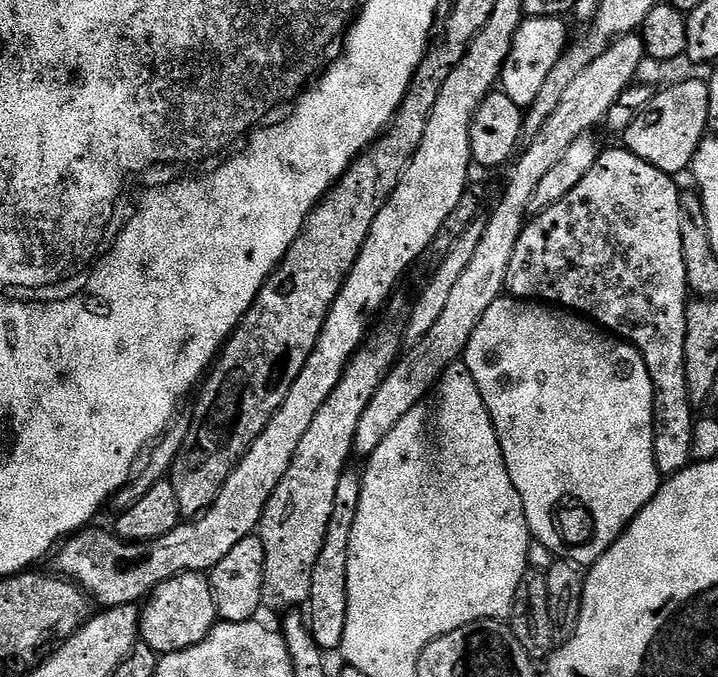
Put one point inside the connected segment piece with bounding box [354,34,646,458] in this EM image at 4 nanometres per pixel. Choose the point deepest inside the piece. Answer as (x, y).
(408, 384)

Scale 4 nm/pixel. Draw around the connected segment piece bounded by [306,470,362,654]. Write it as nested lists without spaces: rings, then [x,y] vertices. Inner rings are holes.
[[[346,470],[342,478],[338,478],[338,486],[334,489],[334,514],[330,514],[330,526],[326,526],[326,542],[322,542],[322,551],[318,554],[318,562],[314,562],[314,578],[310,582],[310,594],[306,605],[306,616],[314,634],[314,642],[325,653],[335,653],[339,649],[342,638],[346,634],[346,610],[348,609],[348,563],[350,562],[350,534],[354,526],[354,518],[358,510],[358,502],[362,498],[362,476],[359,471]]]

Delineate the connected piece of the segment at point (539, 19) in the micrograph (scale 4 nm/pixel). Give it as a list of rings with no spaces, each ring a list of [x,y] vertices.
[[[534,16],[525,19],[514,34],[510,54],[498,81],[499,87],[508,95],[510,102],[514,102],[514,106],[527,110],[538,98],[550,70],[558,66],[558,58],[562,58],[570,43],[568,28],[564,23],[563,19],[554,16]]]

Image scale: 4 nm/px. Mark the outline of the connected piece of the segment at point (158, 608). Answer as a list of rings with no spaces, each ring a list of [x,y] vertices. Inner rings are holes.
[[[184,572],[160,583],[147,597],[140,613],[140,635],[143,643],[164,655],[197,645],[217,620],[211,581],[203,573]]]

